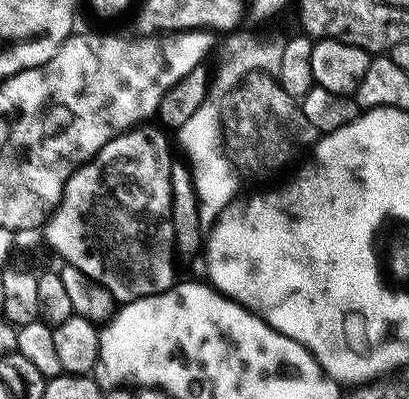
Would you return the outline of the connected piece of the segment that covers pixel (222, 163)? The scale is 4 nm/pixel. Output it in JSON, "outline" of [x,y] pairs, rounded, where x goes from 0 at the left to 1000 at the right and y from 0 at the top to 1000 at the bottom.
{"outline":[[[518,246],[501,251],[499,261],[484,266],[484,276],[474,276],[474,286],[465,286],[460,303],[435,323],[440,371],[460,398],[455,419],[469,439],[479,494],[489,509],[484,516],[489,556],[501,566],[526,561],[550,521],[582,491],[577,481],[582,424],[565,388],[553,378],[543,271],[535,258],[526,261],[523,251]]]}

